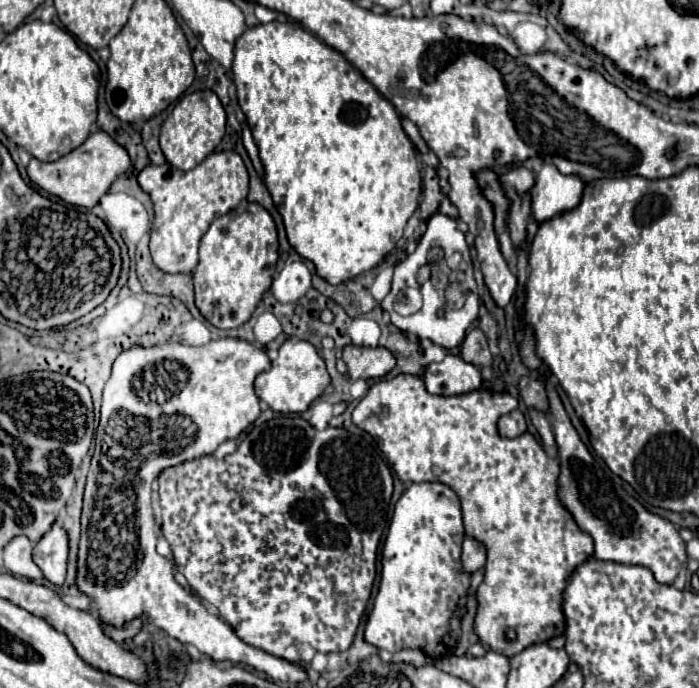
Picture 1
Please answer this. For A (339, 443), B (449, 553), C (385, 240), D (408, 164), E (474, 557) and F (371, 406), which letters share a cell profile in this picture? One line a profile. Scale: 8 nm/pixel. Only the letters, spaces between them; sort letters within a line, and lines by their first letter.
A
B
C D
E
F

